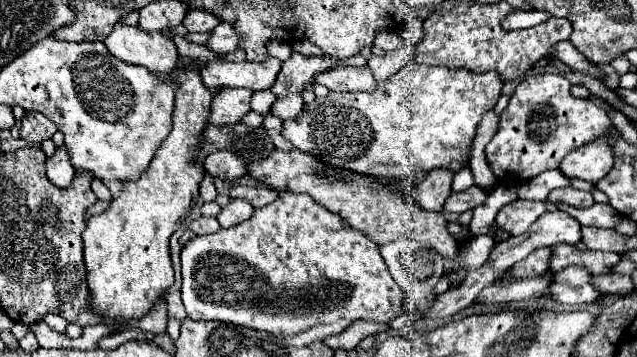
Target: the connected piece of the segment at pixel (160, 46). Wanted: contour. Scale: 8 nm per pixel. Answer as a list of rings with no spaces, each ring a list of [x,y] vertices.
[[[117,23],[105,39],[109,53],[125,63],[147,67],[153,73],[169,75],[179,65],[179,53],[175,43],[157,31],[143,31]]]

